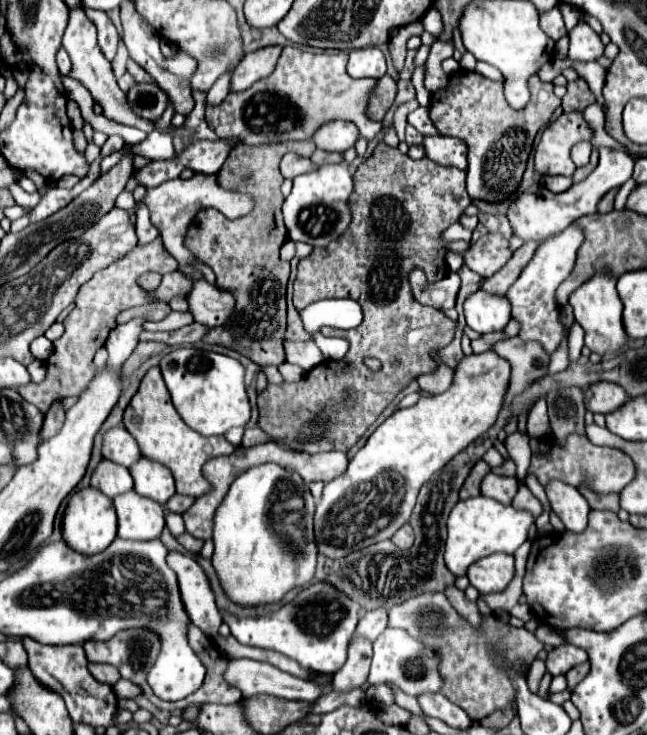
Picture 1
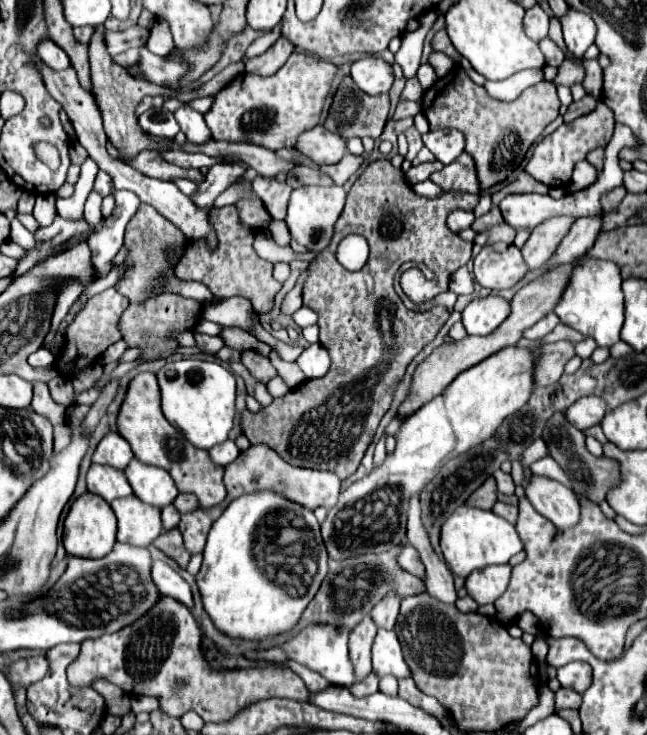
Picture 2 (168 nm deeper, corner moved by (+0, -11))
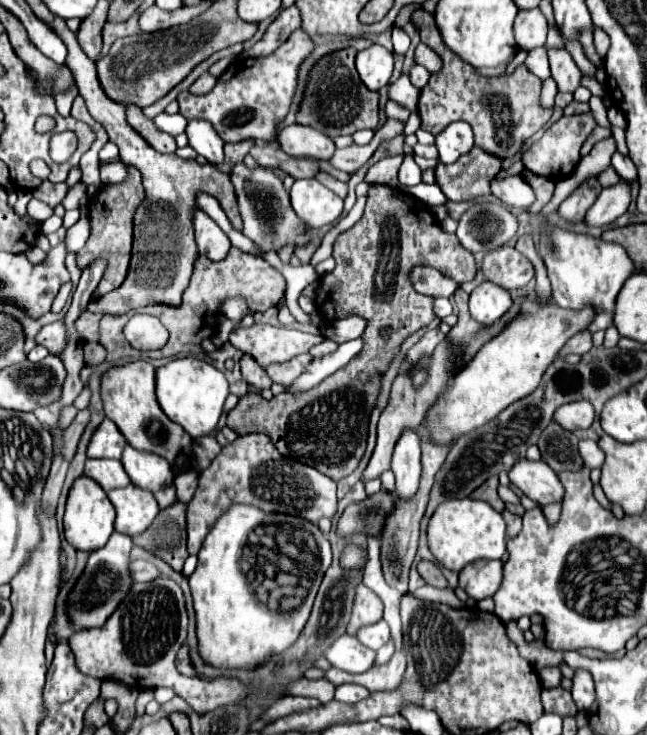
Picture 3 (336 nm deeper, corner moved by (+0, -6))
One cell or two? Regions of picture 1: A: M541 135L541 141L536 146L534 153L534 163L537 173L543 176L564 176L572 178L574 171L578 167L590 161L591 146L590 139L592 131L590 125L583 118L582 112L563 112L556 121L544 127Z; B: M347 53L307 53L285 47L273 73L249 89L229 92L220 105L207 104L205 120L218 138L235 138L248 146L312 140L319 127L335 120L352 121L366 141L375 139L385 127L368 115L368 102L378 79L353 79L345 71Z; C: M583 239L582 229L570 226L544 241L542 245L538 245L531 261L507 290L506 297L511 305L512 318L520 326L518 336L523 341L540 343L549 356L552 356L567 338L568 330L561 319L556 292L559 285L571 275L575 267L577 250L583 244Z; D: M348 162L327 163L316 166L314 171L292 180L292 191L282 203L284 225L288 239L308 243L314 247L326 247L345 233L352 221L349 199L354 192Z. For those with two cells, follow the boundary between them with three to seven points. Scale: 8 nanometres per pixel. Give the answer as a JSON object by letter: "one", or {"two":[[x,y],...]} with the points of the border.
{"A":{"two":[[589,141],[586,139],[579,140],[570,150],[572,161],[577,167]]},"B":"one","C":"one","D":"one"}

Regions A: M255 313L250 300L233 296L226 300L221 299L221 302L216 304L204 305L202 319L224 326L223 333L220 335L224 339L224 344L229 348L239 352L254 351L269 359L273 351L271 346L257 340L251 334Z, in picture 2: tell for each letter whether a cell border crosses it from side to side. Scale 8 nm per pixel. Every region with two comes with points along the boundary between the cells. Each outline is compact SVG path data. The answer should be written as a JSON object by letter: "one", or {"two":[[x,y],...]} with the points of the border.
{"A":{"two":[[224,327],[236,326],[244,328],[250,333]]}}

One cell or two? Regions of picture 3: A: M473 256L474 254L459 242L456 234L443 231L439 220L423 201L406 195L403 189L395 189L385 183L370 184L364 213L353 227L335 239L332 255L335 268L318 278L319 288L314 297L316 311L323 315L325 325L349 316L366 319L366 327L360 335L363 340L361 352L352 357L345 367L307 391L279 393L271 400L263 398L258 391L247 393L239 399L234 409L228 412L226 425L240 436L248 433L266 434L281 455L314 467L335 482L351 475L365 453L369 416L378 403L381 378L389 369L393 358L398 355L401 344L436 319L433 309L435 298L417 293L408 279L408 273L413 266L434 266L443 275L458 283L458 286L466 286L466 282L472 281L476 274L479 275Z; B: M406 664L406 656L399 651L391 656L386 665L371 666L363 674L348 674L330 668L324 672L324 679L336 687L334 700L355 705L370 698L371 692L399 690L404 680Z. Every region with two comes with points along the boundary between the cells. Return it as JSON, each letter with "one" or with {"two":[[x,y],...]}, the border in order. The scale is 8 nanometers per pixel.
{"A":"one","B":{"two":[[336,688],[340,684],[353,682],[364,686],[370,692]]}}

